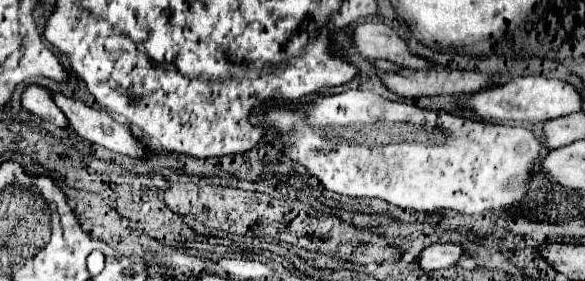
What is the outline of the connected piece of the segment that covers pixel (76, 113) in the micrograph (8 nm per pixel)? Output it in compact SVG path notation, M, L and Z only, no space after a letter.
M53 93L51 97L79 137L127 157L141 157L147 151L143 143L131 137L129 125L115 121L107 111L91 109L83 101L75 101L63 93Z

